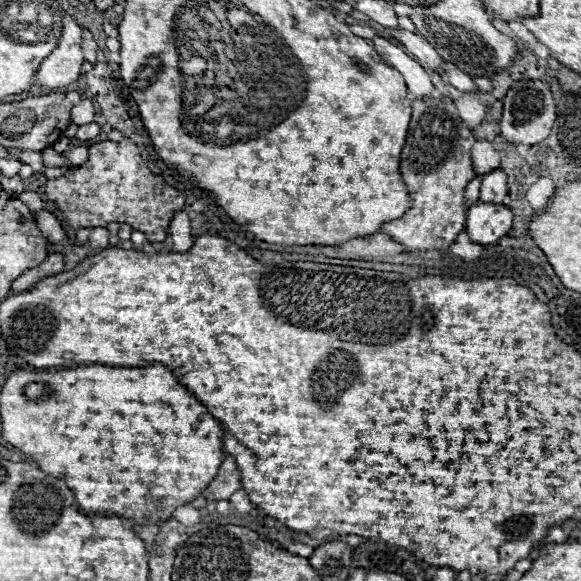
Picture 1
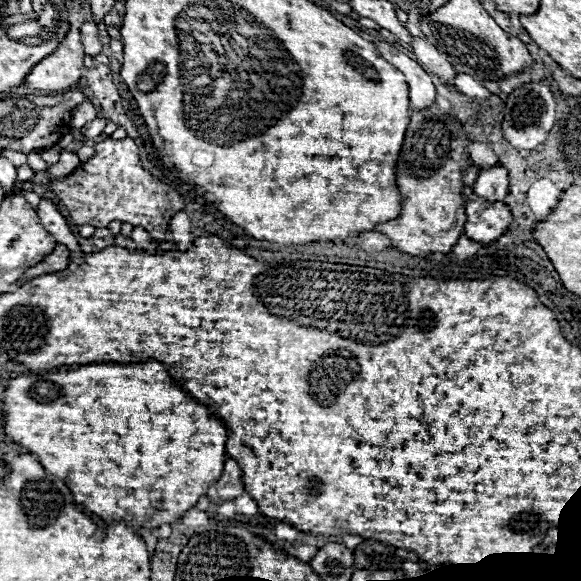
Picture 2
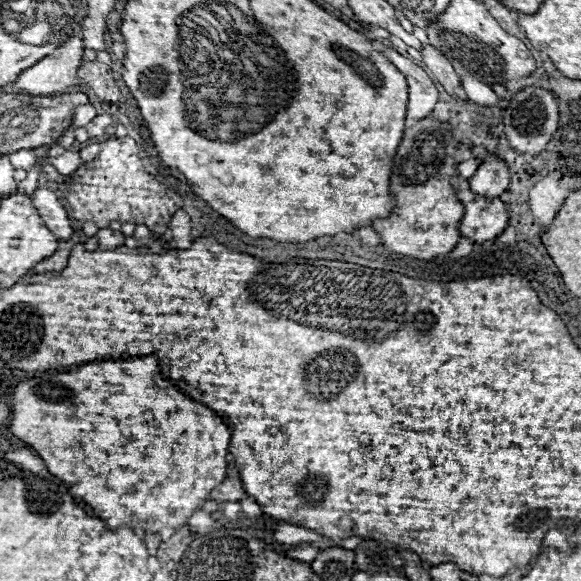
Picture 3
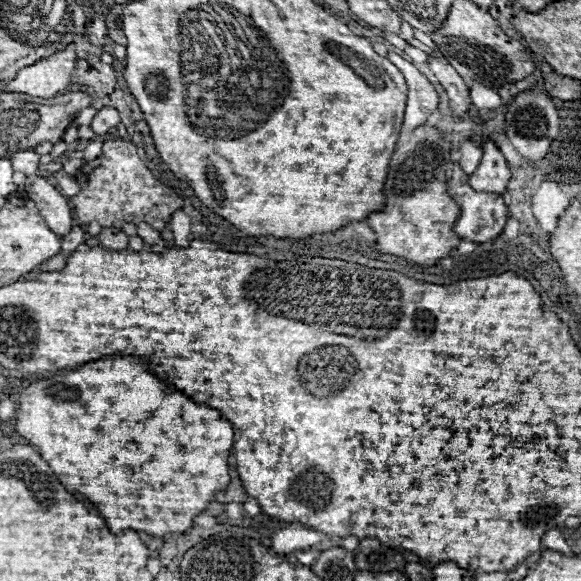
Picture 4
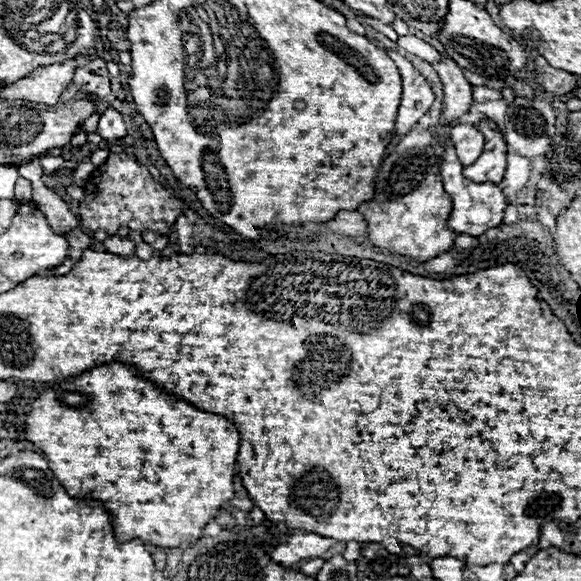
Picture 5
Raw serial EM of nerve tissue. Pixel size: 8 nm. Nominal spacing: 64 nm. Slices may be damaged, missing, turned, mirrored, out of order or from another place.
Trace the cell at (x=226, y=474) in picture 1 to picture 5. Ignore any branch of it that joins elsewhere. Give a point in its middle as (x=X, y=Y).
(x=242, y=503)

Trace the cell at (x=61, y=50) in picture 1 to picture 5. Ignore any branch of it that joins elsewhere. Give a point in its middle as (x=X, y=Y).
(x=45, y=87)

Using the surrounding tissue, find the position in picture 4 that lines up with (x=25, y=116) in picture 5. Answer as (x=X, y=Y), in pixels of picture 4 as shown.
(x=22, y=109)

